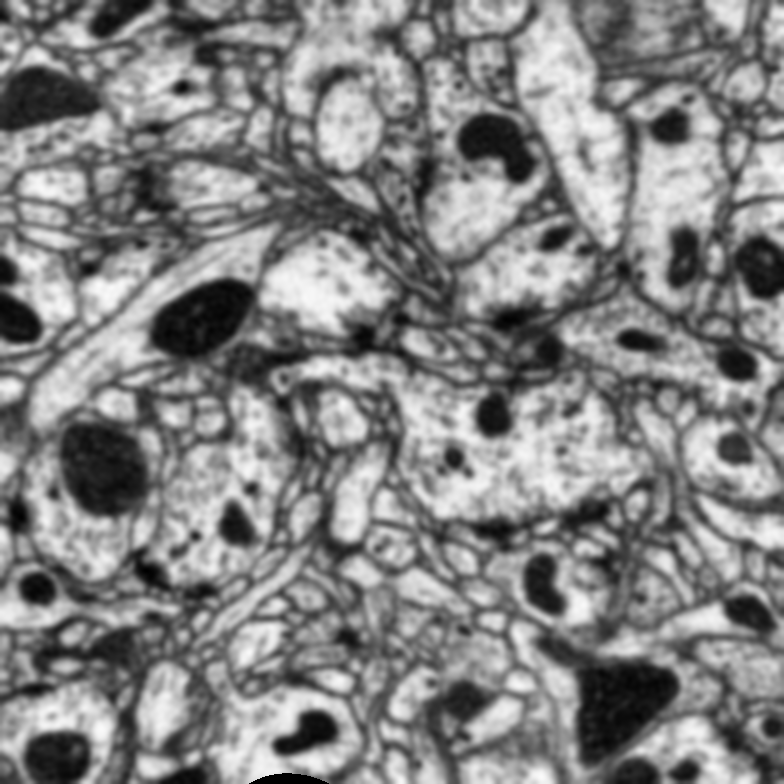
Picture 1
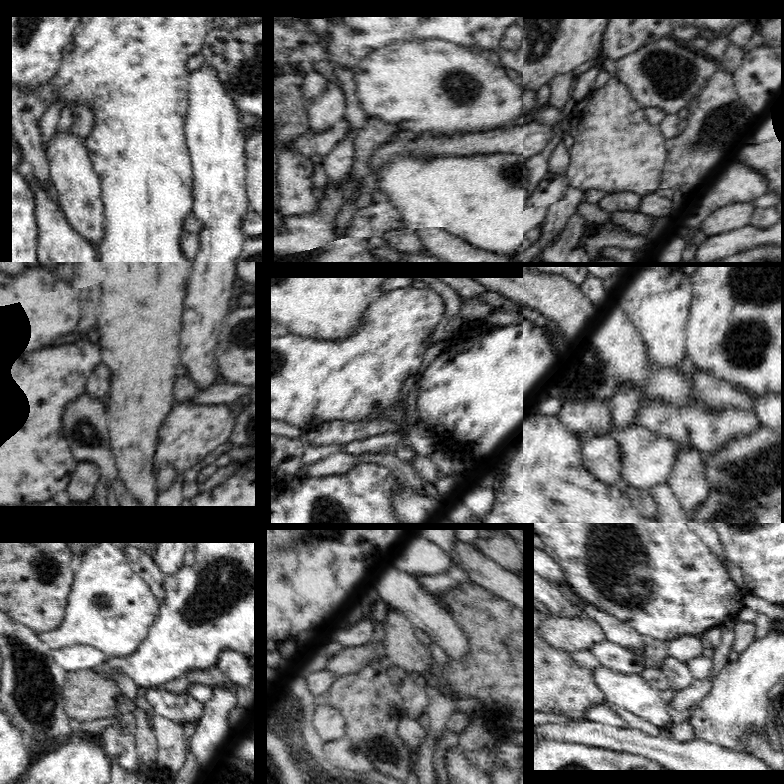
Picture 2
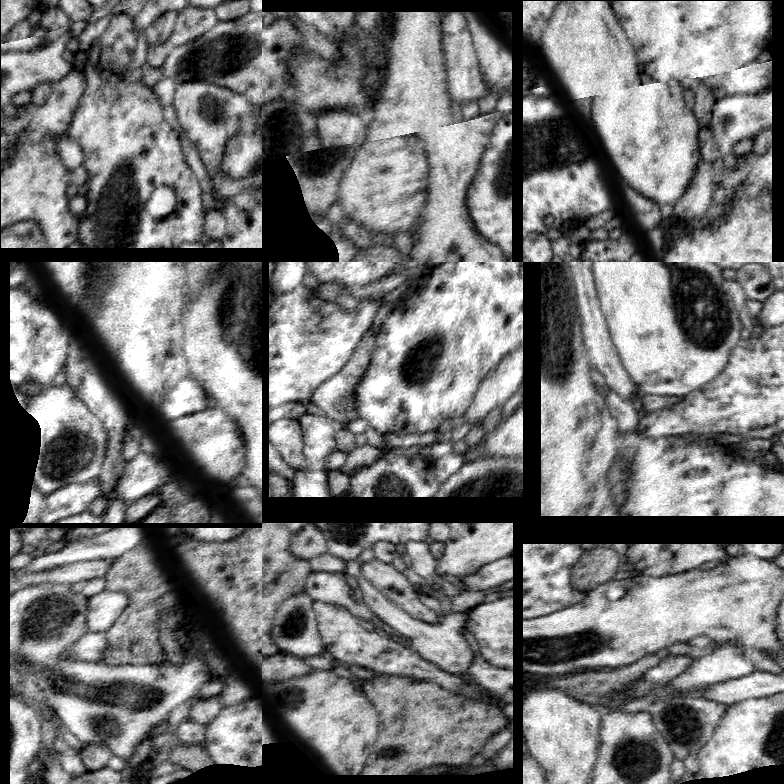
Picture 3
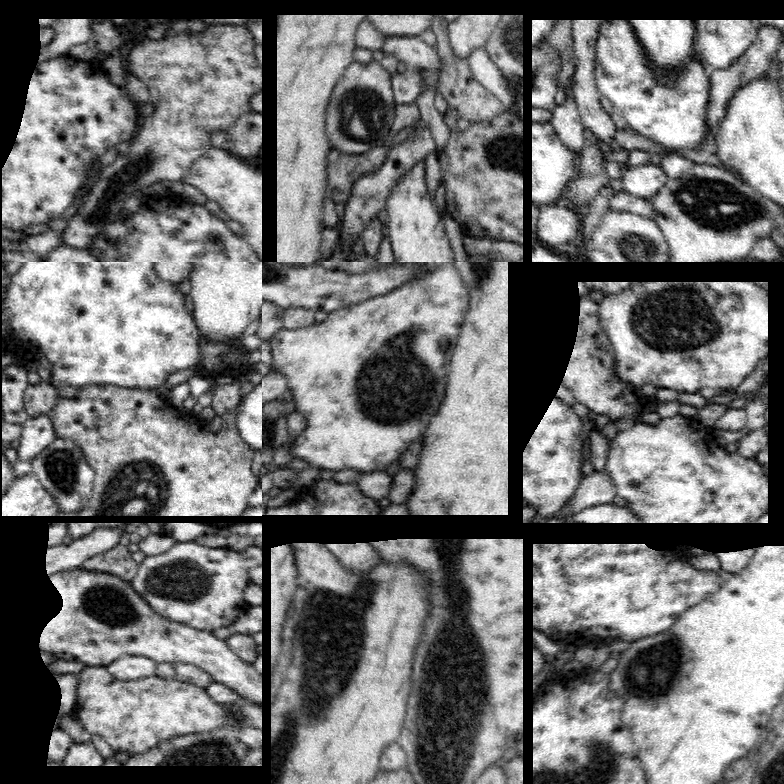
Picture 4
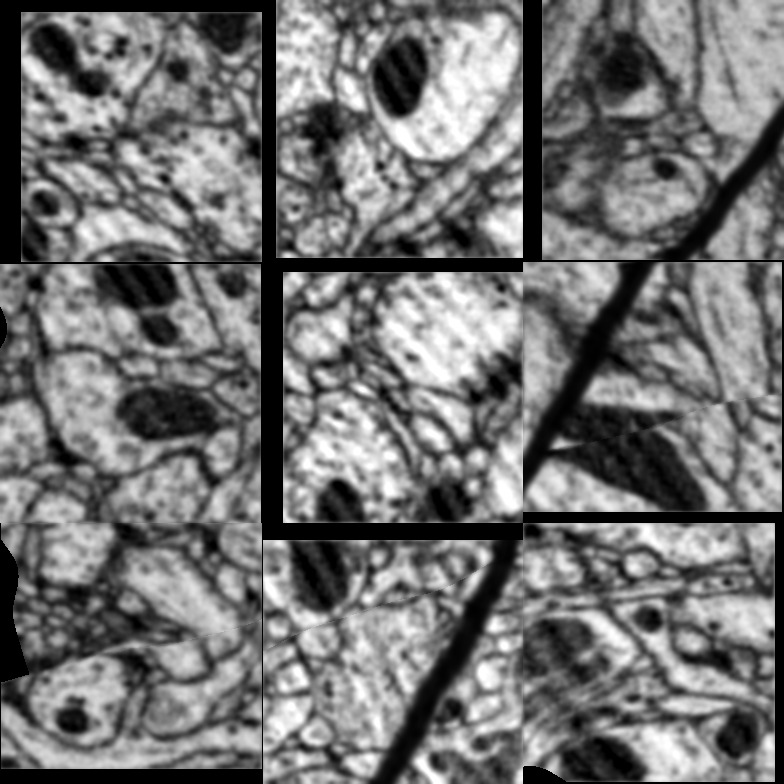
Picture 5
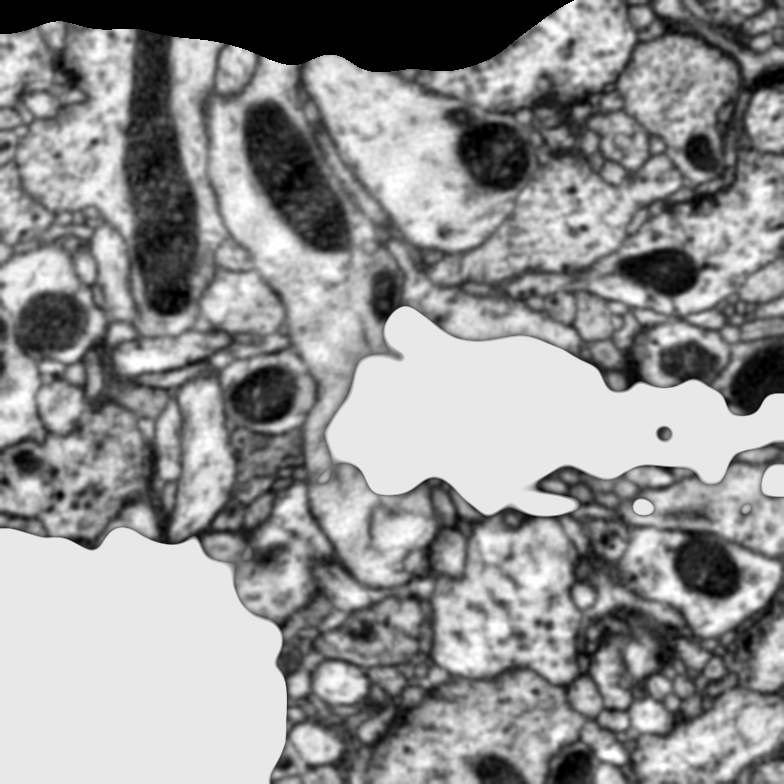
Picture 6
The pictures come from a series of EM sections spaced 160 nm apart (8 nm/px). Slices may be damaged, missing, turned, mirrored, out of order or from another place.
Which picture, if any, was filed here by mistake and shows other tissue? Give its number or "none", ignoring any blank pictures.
none

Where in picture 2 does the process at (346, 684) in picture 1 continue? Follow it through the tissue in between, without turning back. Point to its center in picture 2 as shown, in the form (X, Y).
(706, 765)

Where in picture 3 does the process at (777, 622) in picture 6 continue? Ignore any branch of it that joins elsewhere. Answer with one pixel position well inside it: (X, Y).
(257, 232)

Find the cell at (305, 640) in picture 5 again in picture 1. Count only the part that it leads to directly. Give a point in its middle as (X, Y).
(308, 597)

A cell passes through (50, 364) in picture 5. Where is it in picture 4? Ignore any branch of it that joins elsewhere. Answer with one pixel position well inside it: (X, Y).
(132, 715)

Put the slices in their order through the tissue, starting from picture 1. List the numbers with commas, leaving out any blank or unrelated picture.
1, 2, 5, 3, 6, 4

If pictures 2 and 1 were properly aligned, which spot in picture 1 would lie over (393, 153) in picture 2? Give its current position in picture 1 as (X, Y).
(397, 34)

